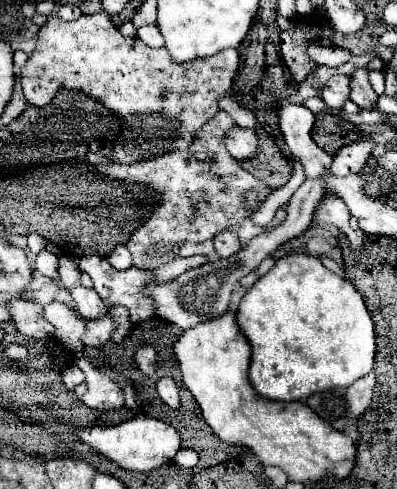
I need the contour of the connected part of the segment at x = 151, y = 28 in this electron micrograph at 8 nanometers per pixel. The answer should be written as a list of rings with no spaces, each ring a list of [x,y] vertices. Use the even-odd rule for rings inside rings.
[[[144,25],[138,29],[138,39],[142,39],[150,47],[164,47],[164,37],[156,25]]]

